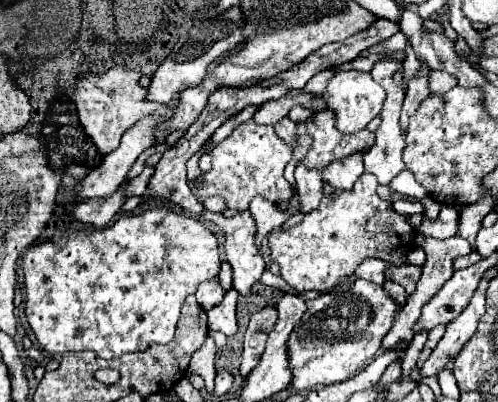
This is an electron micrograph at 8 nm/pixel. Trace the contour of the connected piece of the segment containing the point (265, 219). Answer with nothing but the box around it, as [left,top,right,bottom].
[250,194,300,256]

